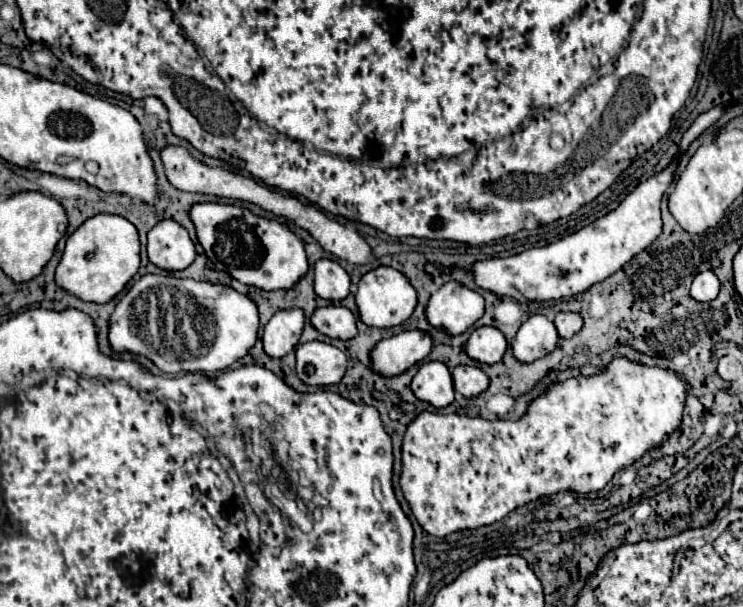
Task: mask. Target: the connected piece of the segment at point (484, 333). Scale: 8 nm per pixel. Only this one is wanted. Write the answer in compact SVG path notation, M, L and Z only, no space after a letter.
M483 326L473 330L473 334L467 340L465 352L471 360L477 360L481 364L495 364L503 358L507 348L505 336L491 326Z

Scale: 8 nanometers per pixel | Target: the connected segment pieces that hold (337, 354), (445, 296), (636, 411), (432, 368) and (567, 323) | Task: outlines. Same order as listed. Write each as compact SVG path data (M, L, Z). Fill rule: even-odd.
M307 342L297 346L297 376L309 386L333 386L339 384L347 368L347 356L325 342ZM305 364L315 366L315 374L305 374Z
M451 280L431 294L425 318L431 326L445 330L449 336L459 336L483 316L483 310L485 302L477 292Z
M617 358L613 360L605 372L595 374L595 376L581 376L581 378L569 378L561 384L551 386L551 390L537 398L535 402L529 404L527 414L517 420L517 422L507 422L507 420L483 420L483 418L469 418L469 416L459 416L459 414L431 414L431 412L421 412L409 426L407 432L403 436L403 472L401 472L401 490L405 500L409 502L409 508L413 512L413 516L417 518L417 522L421 524L421 528L433 536L447 536L451 532L457 530L465 530L465 528L479 528L479 526L487 526L493 524L497 520L501 520L503 516L507 516L511 510L539 498L539 496L551 496L563 490L575 490L579 494L585 492L595 492L601 490L611 478L613 474L623 468L633 464L637 458L641 458L647 450L659 446L667 434L671 434L673 430L679 428L681 416L683 416L683 404L685 404L685 396L687 396L687 384L671 370L665 368L651 368L651 366L643 366L643 364L635 364L629 362L625 358Z
M425 362L415 374L411 390L419 400L429 402L435 408L449 406L455 394L451 374L441 362Z
M559 312L555 316L553 324L557 328L559 338L571 338L571 336L575 336L581 330L583 318L579 314L573 314L573 312Z

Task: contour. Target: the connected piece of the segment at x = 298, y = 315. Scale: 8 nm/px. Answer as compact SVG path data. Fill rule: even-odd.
M281 310L277 312L263 330L263 350L267 356L279 360L289 354L301 336L303 330L303 310Z

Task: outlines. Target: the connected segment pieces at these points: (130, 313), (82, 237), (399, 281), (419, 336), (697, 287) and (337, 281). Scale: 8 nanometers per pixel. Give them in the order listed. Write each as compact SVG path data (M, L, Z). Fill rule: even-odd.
M147 274L141 276L115 306L109 318L109 346L113 352L131 352L151 360L165 374L217 372L229 368L251 350L257 340L257 330L257 306L233 288L191 278L181 280L175 276ZM177 292L187 292L187 318L181 318Z
M97 214L83 222L69 238L63 258L57 266L57 286L65 292L95 304L115 298L139 270L139 236L135 226L113 214ZM91 252L91 256L87 256Z
M379 266L379 268L367 272L359 280L355 304L359 310L361 322L365 322L367 326L393 328L393 326L399 326L401 322L405 322L413 314L413 310L417 306L417 292L401 272L387 268L387 266Z
M405 330L383 338L369 354L369 368L375 374L393 378L403 374L431 352L431 338L421 330Z
M711 270L695 276L695 280L691 284L691 296L697 302L711 302L717 298L717 294L719 294L719 280Z
M321 258L313 266L313 274L315 274L313 286L319 298L339 302L349 294L351 280L349 280L349 274L339 266L339 262Z

